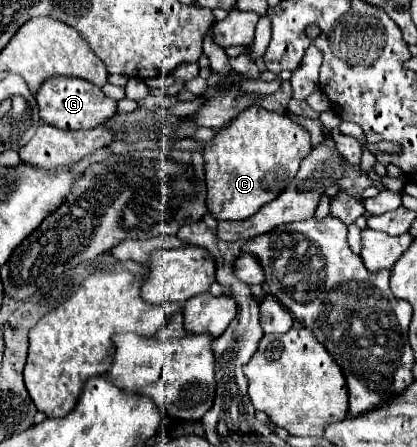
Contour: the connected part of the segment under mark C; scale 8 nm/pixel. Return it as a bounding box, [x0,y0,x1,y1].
[202,107,312,221]

